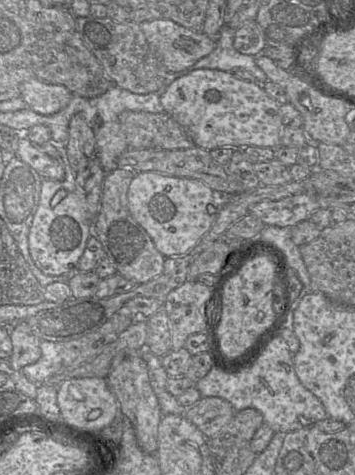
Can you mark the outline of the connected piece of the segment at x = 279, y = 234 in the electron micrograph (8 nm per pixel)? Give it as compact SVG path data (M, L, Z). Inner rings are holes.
M266 226L259 235L260 238L258 238L257 241L259 243L264 242L276 245L284 252L287 257L288 267L296 272L299 281L302 282L305 288L306 294L307 292L313 291L311 279L302 259L300 248L291 238L290 229L289 227Z

